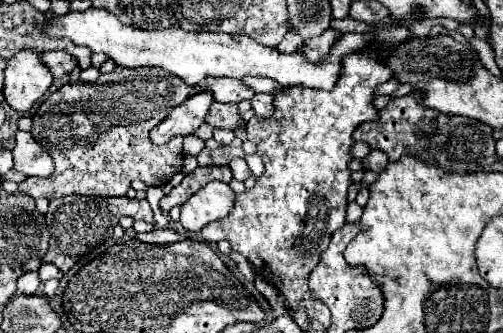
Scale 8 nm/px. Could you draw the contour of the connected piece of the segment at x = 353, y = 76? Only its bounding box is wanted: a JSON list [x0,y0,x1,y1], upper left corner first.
[197,18,415,300]

